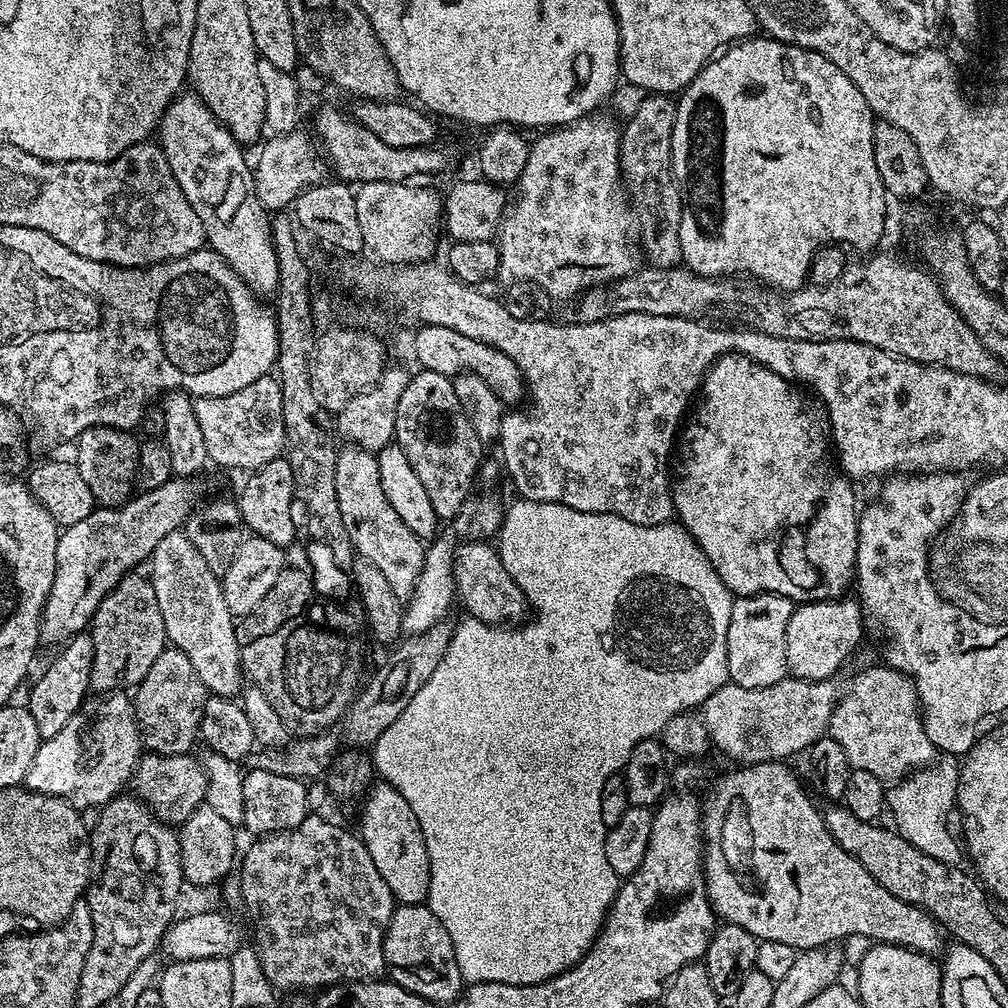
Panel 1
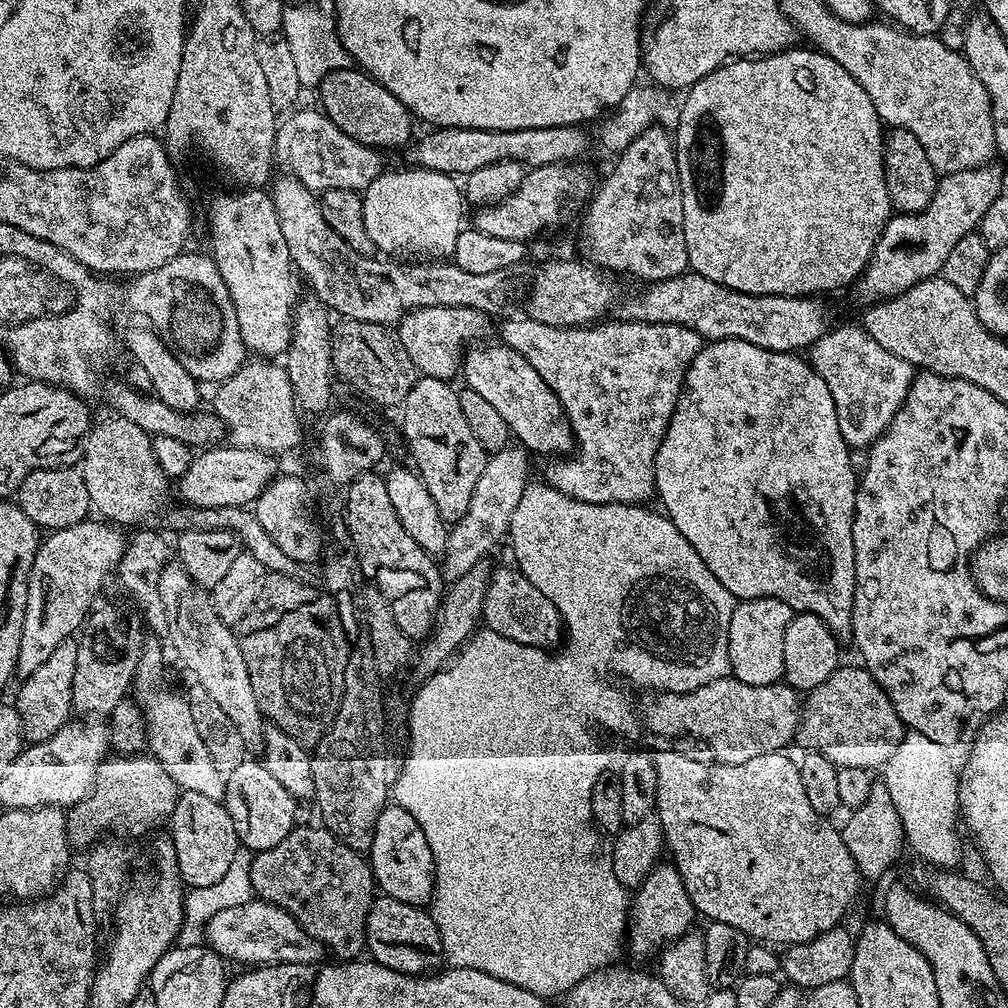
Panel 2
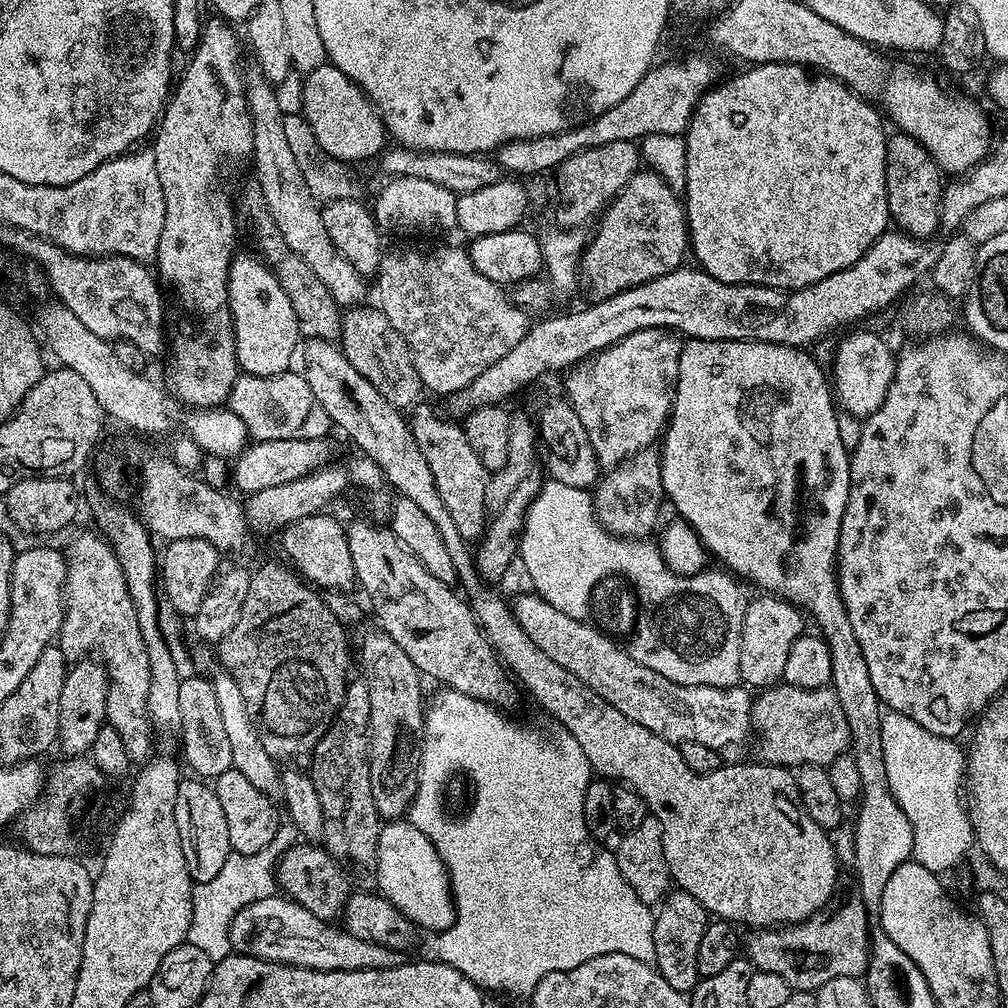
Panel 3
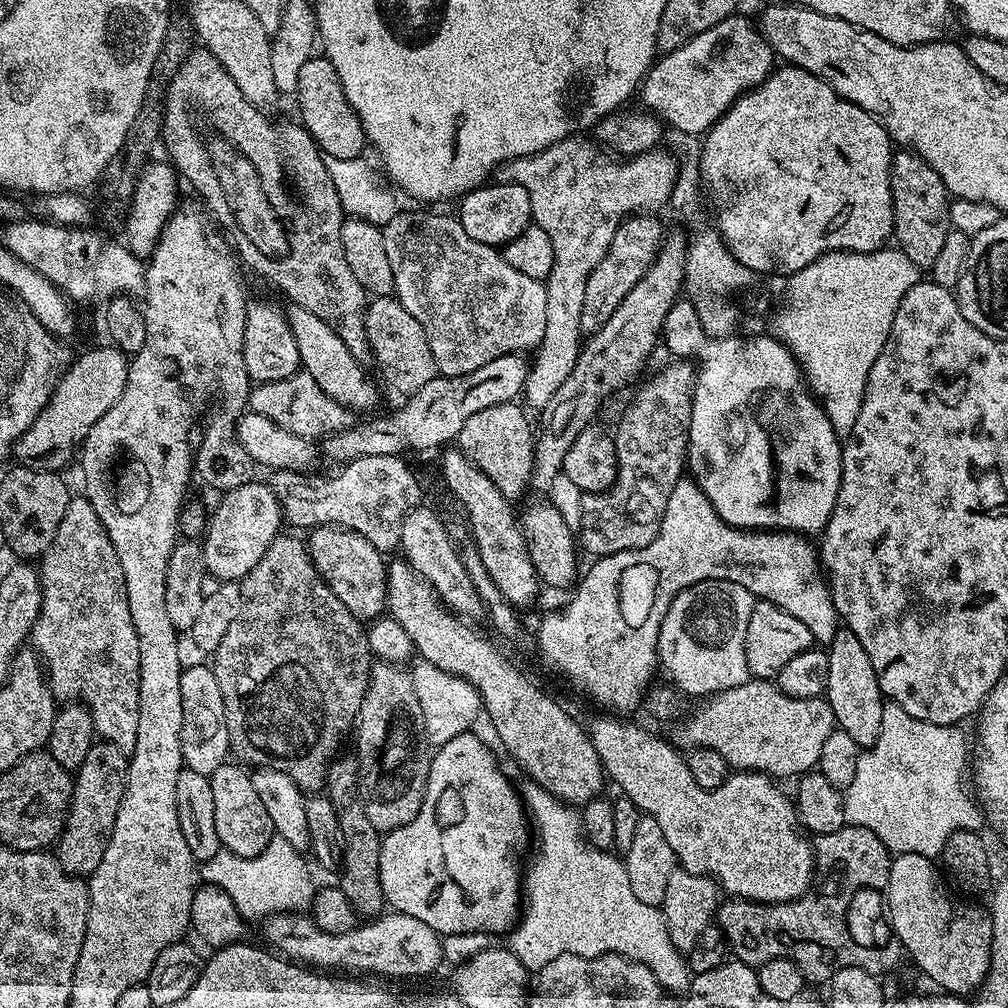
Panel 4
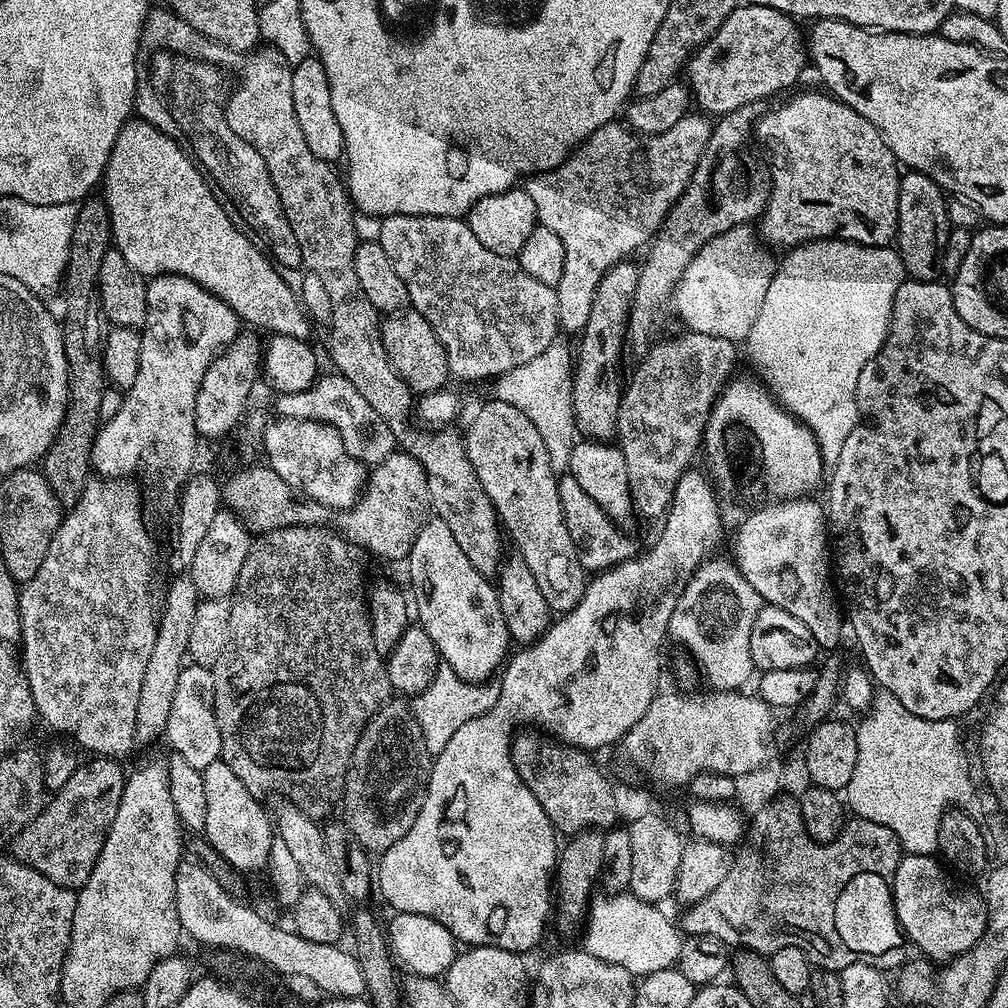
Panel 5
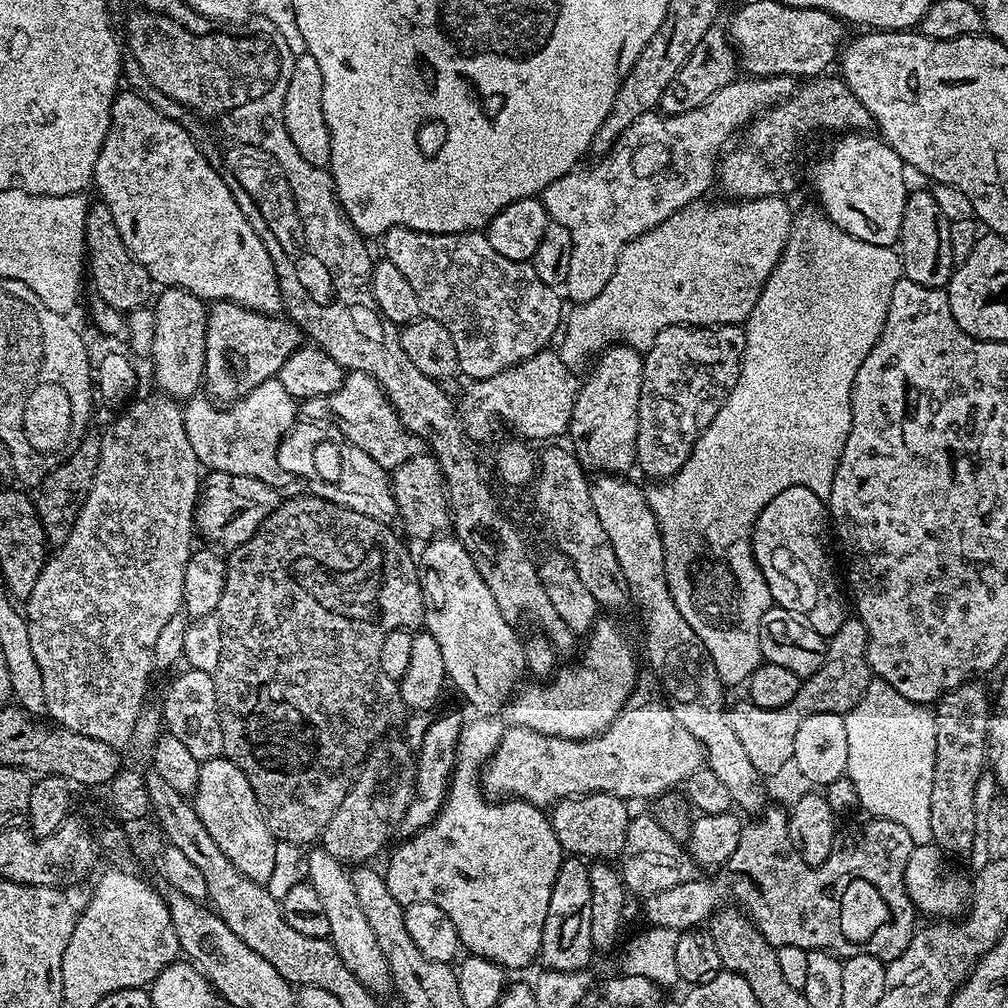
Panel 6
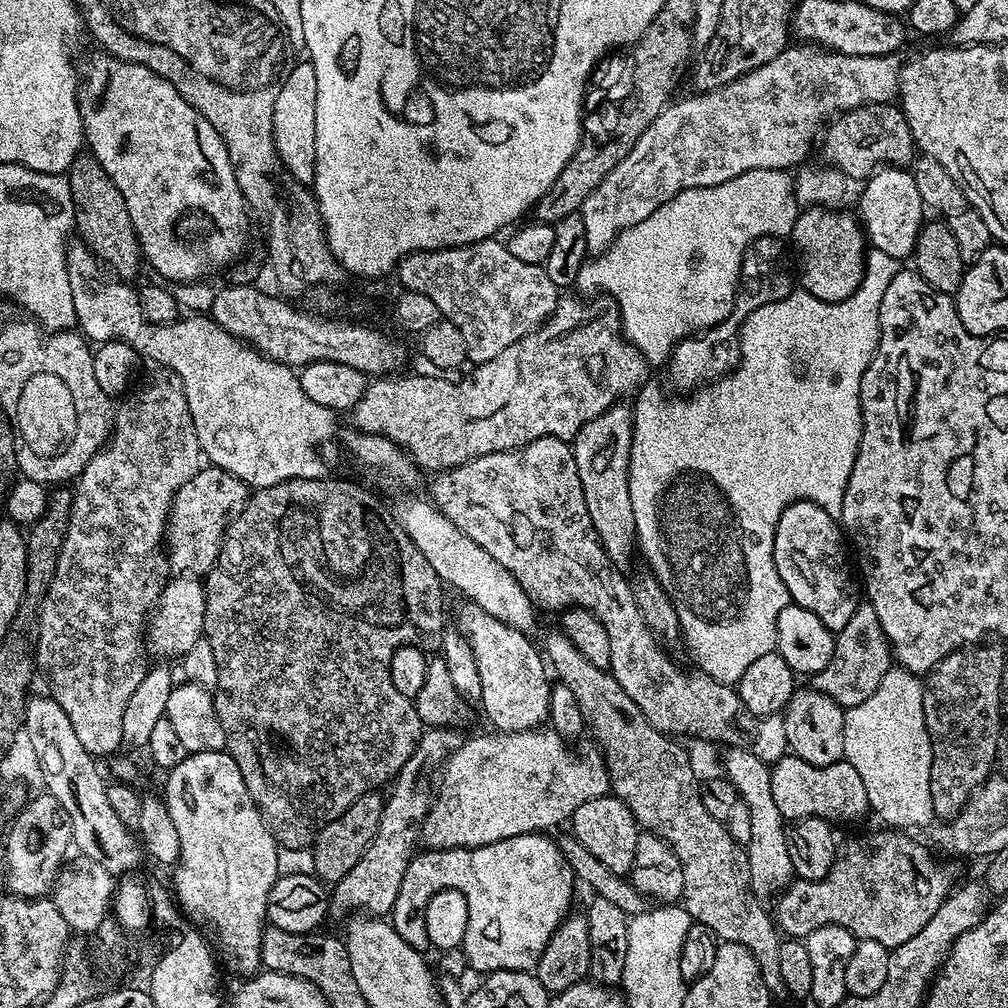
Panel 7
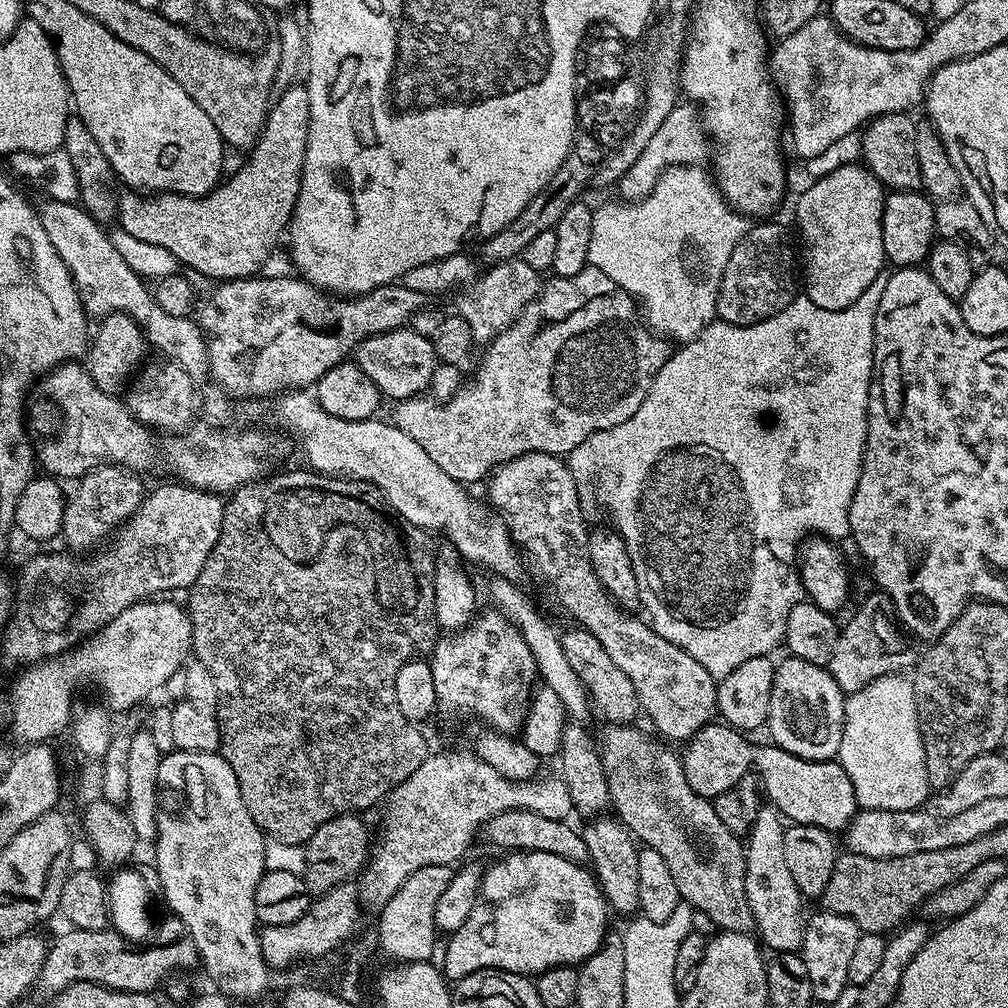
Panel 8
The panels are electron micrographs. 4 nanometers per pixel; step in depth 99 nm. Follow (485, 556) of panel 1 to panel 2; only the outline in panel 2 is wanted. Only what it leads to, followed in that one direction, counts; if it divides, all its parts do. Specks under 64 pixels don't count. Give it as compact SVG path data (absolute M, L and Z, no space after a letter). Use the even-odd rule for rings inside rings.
M515 566L497 567L493 571L492 581L486 590L482 620L487 628L502 638L510 638L535 648L555 649L566 632L564 619L554 602L550 602L550 598L546 598L546 594L542 594L542 590L538 590L538 586L534 586L534 582L530 582L530 578L522 575Z

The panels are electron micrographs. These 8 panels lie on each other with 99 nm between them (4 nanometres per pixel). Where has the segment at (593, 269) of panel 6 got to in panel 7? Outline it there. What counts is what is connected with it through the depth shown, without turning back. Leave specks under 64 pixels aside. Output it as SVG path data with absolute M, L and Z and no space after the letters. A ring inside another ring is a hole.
M796 42L784 48L778 58L770 58L766 66L750 70L742 78L718 90L691 94L685 100L669 103L662 114L646 126L630 154L626 154L626 158L622 158L622 162L602 178L602 182L598 182L581 206L578 215L586 226L589 253L599 254L607 250L619 232L642 222L642 218L650 218L658 206L670 202L670 198L682 190L718 186L750 170L792 170L803 165L809 159L807 156L814 152L822 129L841 112L849 112L863 104L887 104L897 99L901 65L896 64L896 59L895 55L851 56L807 42Z

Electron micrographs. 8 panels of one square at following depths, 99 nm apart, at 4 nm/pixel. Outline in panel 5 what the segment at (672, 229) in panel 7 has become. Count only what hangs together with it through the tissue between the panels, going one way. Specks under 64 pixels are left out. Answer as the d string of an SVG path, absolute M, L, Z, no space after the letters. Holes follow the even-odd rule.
M741 226L726 230L726 234L718 234L718 238L706 242L690 266L686 266L678 286L672 292L670 304L676 307L687 331L744 342L750 330L754 330L758 310L762 310L762 302L766 302L766 290L770 290L778 260L771 256L773 253L750 229Z

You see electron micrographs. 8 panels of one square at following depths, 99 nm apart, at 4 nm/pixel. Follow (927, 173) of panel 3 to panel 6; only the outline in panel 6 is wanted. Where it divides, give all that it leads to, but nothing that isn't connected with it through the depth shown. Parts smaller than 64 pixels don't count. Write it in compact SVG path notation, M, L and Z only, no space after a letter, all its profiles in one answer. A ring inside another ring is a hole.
M909 191L906 210L900 213L900 239L898 241L900 267L903 279L918 282L918 286L947 289L954 271L950 254L950 222L931 191Z

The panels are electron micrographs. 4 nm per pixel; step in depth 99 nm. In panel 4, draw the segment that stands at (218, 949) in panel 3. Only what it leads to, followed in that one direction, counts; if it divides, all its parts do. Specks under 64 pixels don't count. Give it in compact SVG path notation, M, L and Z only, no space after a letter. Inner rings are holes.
M273 835L266 849L252 859L244 859L228 849L221 848L214 857L203 863L200 876L207 885L226 893L243 919L264 920L282 913L302 914L311 909L318 890L301 856L301 851L294 848L290 842L286 842L281 836Z

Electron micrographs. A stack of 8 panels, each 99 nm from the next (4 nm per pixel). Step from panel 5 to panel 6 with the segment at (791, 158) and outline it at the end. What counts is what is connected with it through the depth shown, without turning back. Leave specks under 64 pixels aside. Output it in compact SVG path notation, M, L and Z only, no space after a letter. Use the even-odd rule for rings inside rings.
M844 134L833 140L836 141L832 144L832 153L816 168L816 192L824 203L824 215L834 226L842 228L846 234L858 236L862 242L895 245L900 239L900 213L906 210L910 191L904 177L904 160L876 134Z

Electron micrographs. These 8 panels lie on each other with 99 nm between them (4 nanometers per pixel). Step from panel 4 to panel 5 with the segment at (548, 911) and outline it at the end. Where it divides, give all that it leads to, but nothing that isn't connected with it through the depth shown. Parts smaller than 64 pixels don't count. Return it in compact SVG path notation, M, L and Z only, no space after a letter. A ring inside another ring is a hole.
M628 890L603 895L597 895L588 909L582 928L583 951L594 954L594 958L602 958L602 962L622 966L636 978L673 967L678 958L682 933L673 921L672 924L668 921L663 907L647 904Z

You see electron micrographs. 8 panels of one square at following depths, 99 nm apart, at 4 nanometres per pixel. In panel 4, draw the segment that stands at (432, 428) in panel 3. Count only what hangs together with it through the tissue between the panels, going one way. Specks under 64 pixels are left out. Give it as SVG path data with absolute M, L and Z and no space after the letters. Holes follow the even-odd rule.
M459 450L448 451L443 453L445 456L440 460L440 476L468 519L468 528L472 531L472 540L476 543L476 552L484 567L481 568L483 575L491 578L496 589L513 608L523 610L527 604L535 602L536 595L542 591L542 585L534 570L534 562L530 562L523 531L517 519L516 522L514 520L513 501L506 499L490 482L490 478L486 478Z

